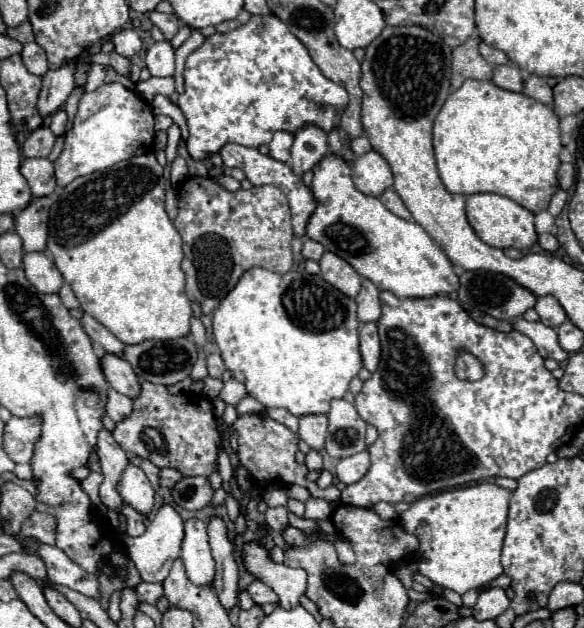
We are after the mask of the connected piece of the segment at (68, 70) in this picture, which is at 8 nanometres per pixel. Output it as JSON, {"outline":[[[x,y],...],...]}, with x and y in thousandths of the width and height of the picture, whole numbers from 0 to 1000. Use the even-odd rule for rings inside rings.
{"outline":[[[106,105],[99,111],[82,111],[72,124],[72,143],[65,153],[65,182],[72,188],[103,175],[127,143],[127,105]]]}

